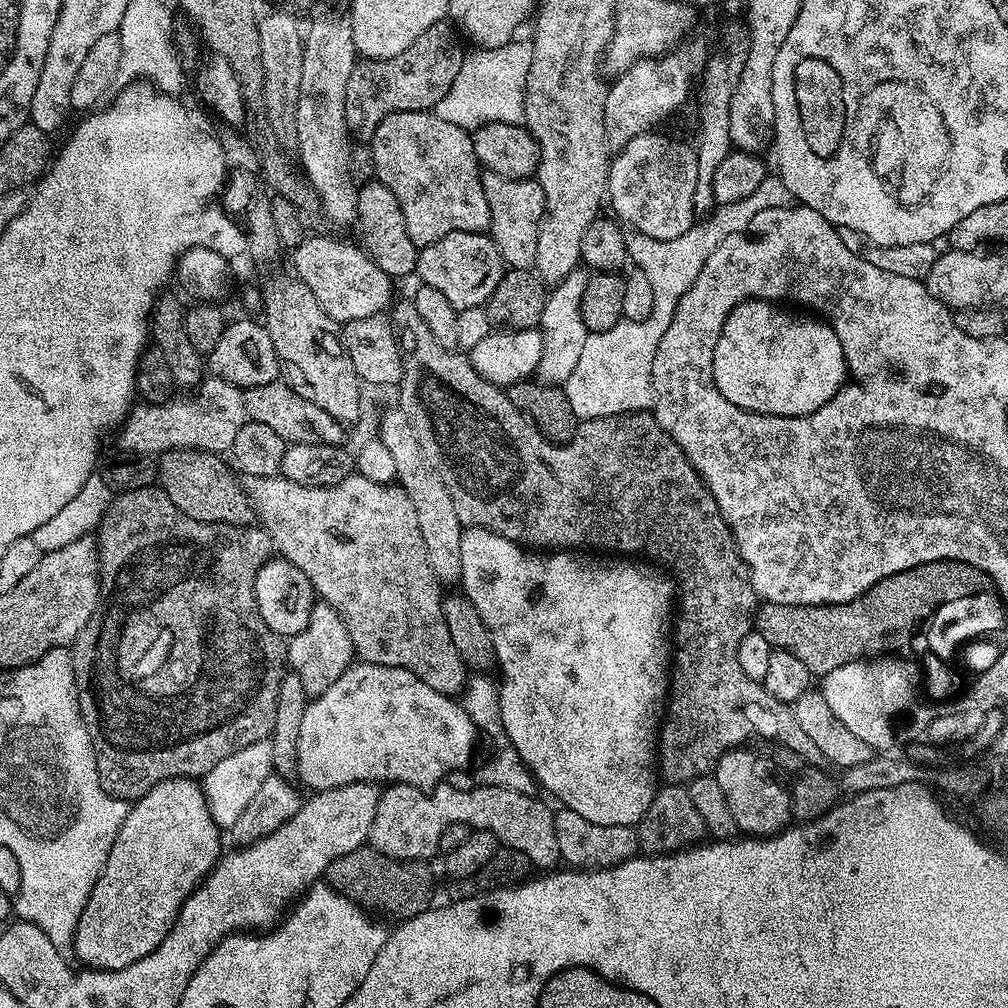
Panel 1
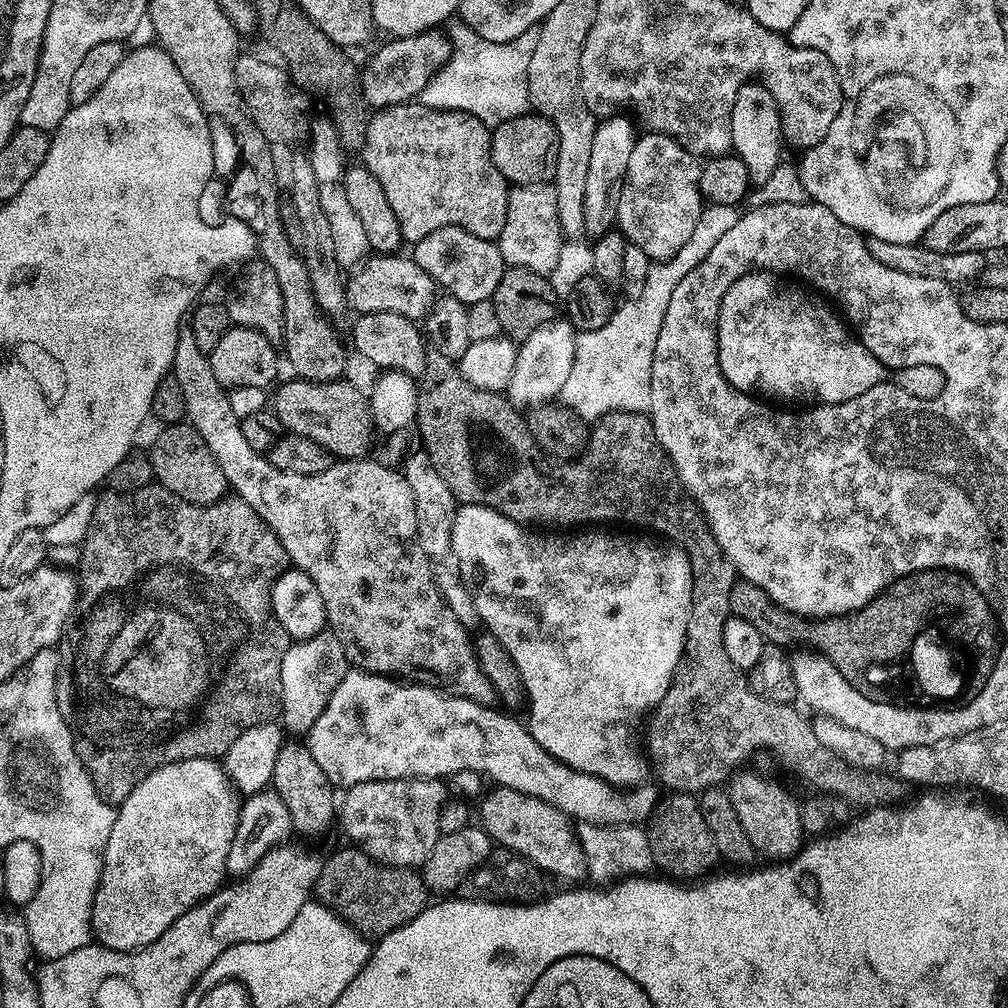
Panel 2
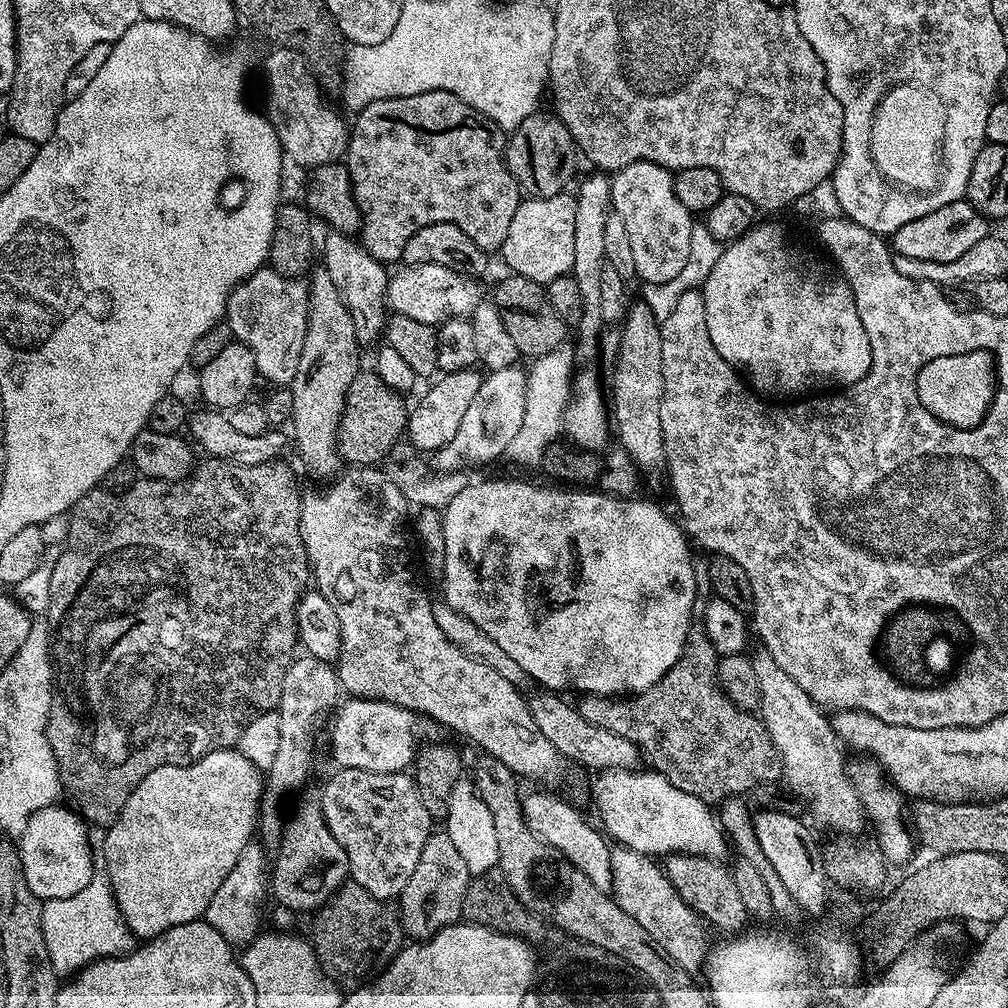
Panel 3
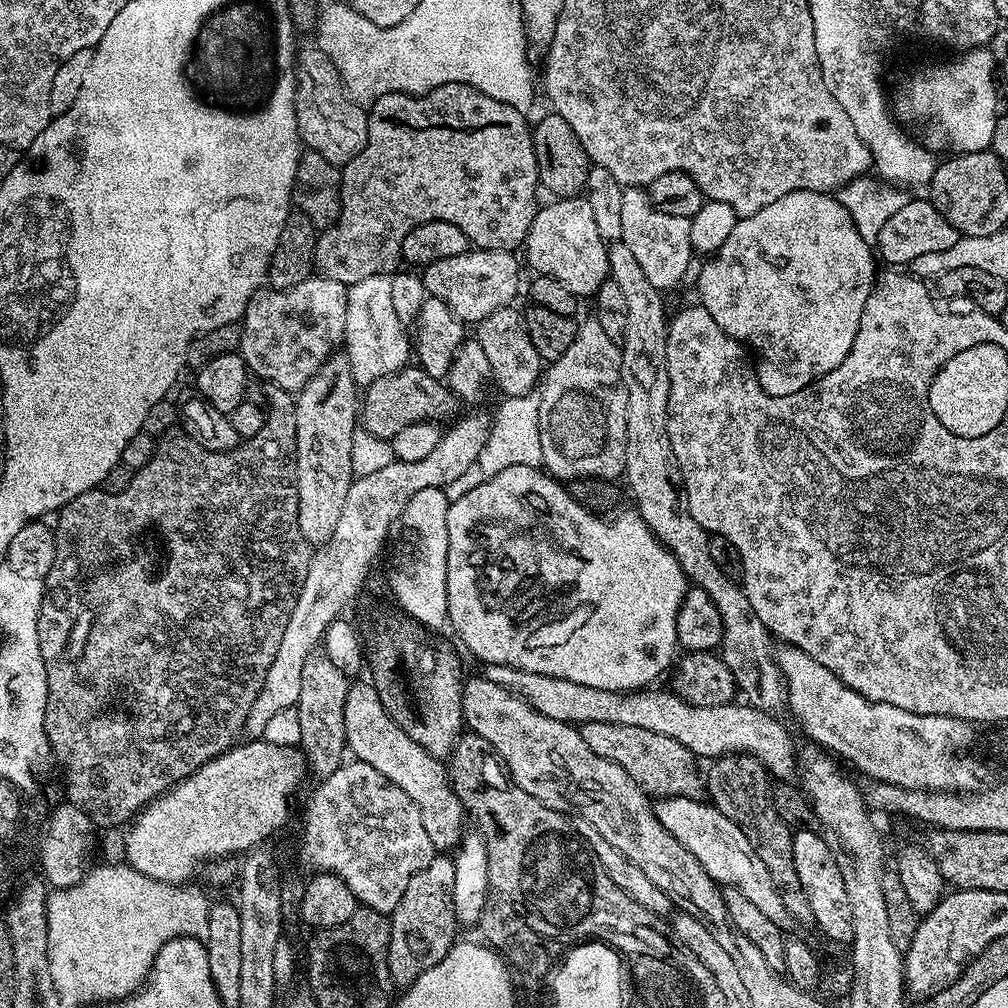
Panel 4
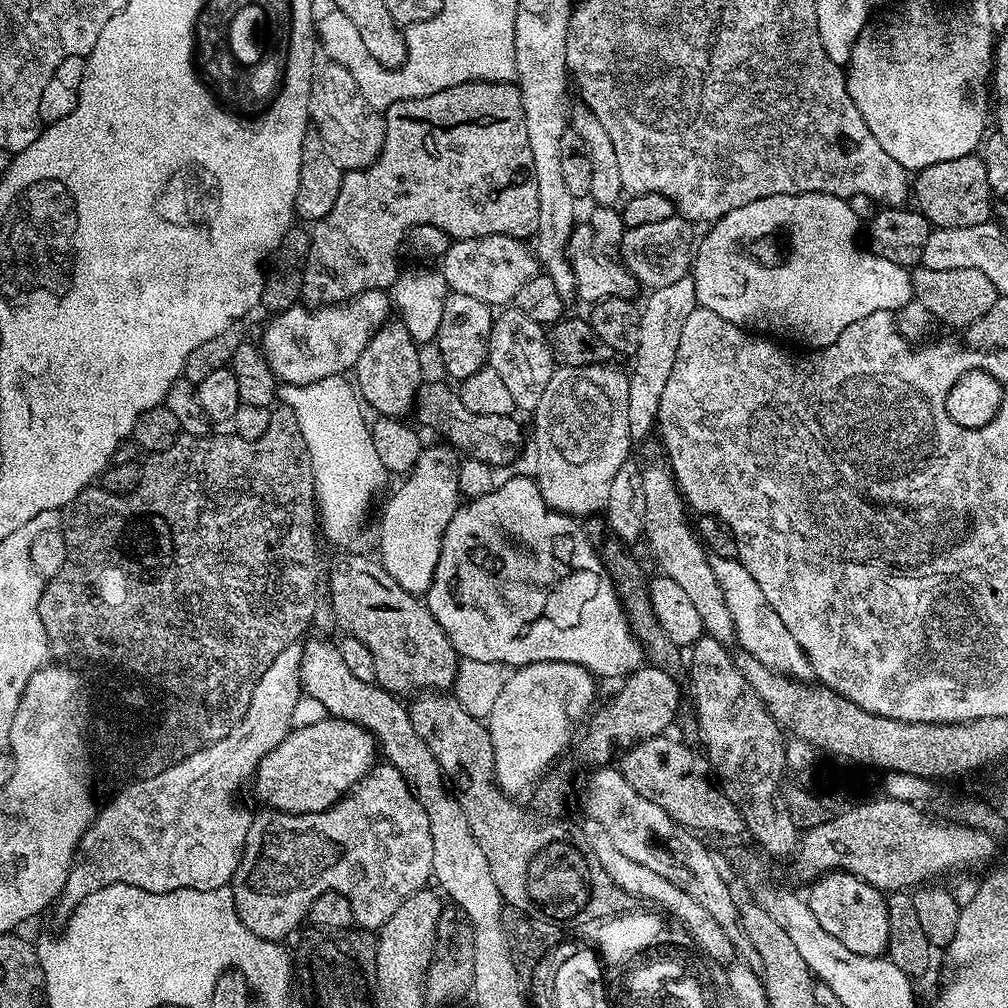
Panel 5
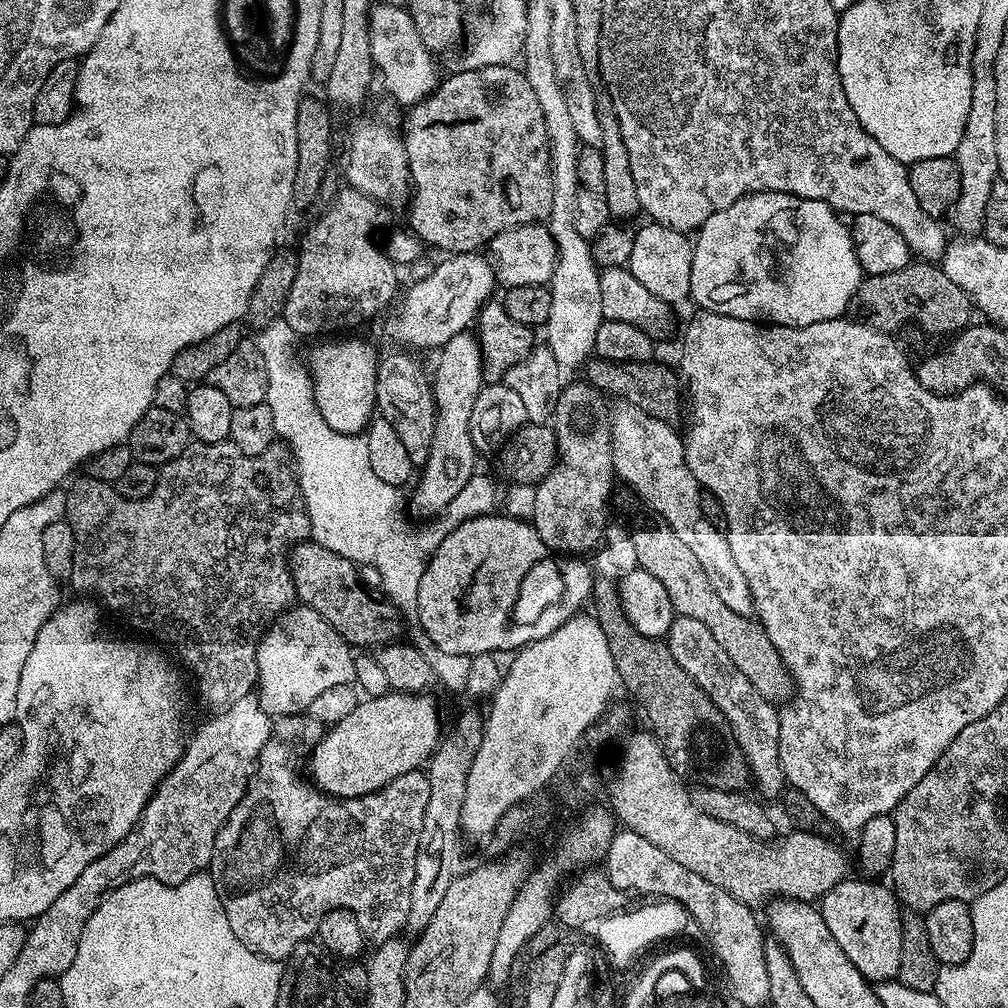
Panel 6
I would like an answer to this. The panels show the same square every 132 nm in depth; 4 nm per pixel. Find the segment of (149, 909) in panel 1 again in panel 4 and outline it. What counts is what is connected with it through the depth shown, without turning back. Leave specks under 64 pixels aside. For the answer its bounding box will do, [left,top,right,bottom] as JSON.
[124,738,306,886]

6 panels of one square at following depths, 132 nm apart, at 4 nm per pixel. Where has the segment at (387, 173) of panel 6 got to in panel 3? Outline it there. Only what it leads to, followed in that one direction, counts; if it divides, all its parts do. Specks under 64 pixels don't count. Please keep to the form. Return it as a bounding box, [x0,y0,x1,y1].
[263,50,349,170]

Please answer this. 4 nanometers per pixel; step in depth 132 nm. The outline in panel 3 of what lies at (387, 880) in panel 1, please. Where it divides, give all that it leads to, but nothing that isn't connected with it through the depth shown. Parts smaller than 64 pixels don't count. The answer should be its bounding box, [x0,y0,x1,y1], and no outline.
[310,882,406,990]

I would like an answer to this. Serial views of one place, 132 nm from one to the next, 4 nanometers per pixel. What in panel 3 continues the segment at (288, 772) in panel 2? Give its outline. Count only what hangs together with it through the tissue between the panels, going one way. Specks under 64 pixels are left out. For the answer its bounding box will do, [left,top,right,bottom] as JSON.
[270,799,349,914]

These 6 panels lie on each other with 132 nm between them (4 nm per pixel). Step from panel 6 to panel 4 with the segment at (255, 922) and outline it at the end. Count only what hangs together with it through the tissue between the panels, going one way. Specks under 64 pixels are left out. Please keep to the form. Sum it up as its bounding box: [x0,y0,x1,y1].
[298,759,434,914]

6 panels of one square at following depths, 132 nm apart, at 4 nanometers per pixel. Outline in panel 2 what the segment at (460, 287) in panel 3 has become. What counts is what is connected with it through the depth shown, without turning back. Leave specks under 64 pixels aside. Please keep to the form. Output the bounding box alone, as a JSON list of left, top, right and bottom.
[346,254,438,322]

